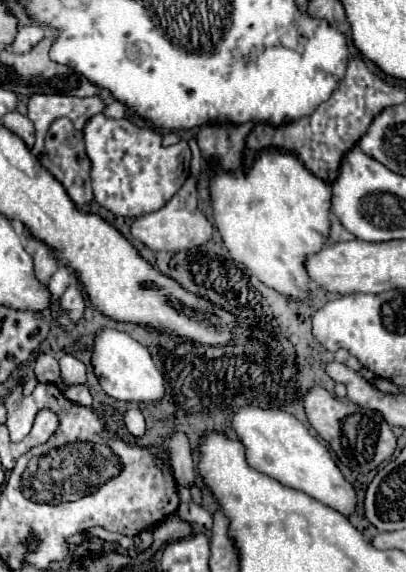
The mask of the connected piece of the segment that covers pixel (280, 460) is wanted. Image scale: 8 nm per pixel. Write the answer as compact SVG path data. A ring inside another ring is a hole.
M247 405L247 409L239 409L235 413L235 417L231 419L231 427L245 445L247 463L253 469L277 479L291 489L307 493L323 505L333 507L341 515L351 515L355 511L355 487L343 477L327 447L321 445L295 417L291 417L289 413L279 413L275 409L255 409Z

